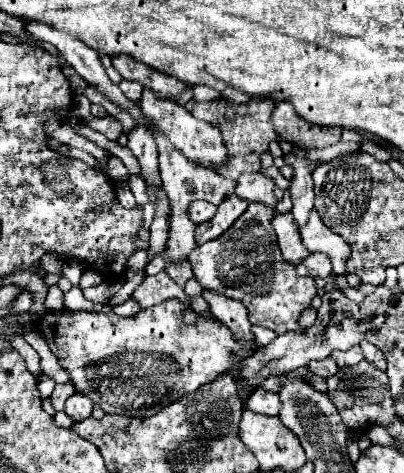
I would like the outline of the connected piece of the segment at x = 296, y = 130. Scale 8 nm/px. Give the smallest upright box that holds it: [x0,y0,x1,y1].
[272,102,340,148]

